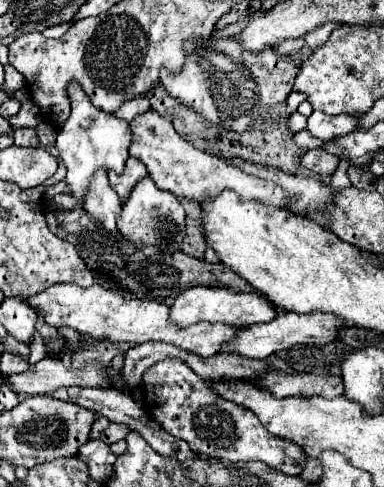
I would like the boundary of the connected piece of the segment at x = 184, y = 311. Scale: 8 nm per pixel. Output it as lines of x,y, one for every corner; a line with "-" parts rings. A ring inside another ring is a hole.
198,285
180,293
180,297
176,297
170,307
170,319
178,325
184,325
184,327
200,323
200,321
226,323
232,327
240,327
240,325
266,323
266,321
272,321
276,315
278,315
276,305
272,305
264,295
234,293
228,289
208,289
208,287
198,287

